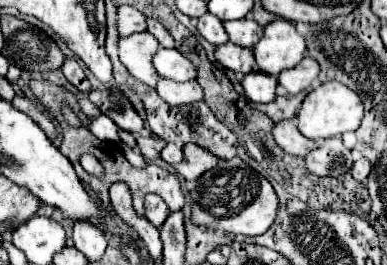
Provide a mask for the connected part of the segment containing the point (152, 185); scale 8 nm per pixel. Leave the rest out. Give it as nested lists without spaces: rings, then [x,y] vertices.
[[[126,161],[126,181],[132,189],[134,209],[138,215],[144,215],[144,197],[148,193],[160,195],[170,211],[178,211],[184,207],[184,195],[180,189],[180,181],[174,173],[148,163],[144,169],[136,169]]]

